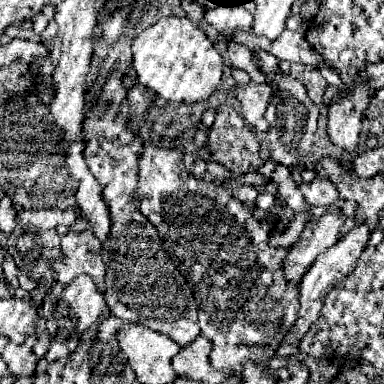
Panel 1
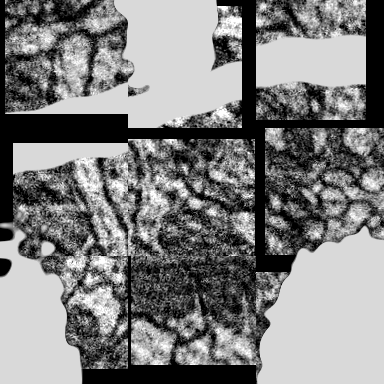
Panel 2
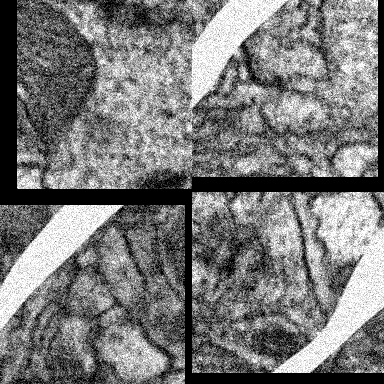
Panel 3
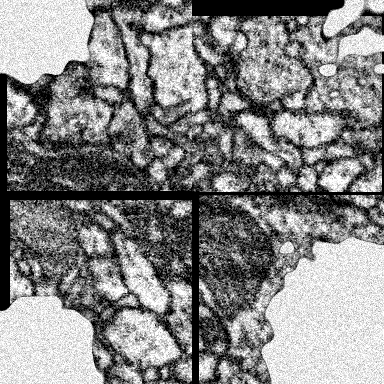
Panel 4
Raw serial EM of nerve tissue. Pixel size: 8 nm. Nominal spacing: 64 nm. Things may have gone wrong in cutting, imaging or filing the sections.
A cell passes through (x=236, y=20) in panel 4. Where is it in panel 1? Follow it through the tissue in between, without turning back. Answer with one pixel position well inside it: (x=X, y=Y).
(x=225, y=19)

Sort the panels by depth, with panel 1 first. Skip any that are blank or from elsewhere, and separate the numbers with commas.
1, 2, 3, 4

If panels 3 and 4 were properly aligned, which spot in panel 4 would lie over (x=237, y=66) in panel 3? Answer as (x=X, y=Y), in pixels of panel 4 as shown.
(x=224, y=83)

